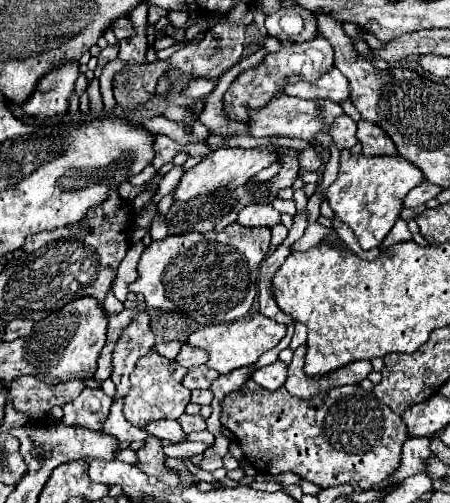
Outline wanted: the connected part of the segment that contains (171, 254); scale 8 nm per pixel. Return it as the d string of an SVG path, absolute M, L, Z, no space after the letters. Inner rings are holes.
M229 224L221 232L167 236L143 250L137 264L139 278L129 284L129 292L143 294L147 308L181 312L201 326L235 322L249 312L257 296L259 264L267 256L269 238L269 228L245 228L239 224Z

